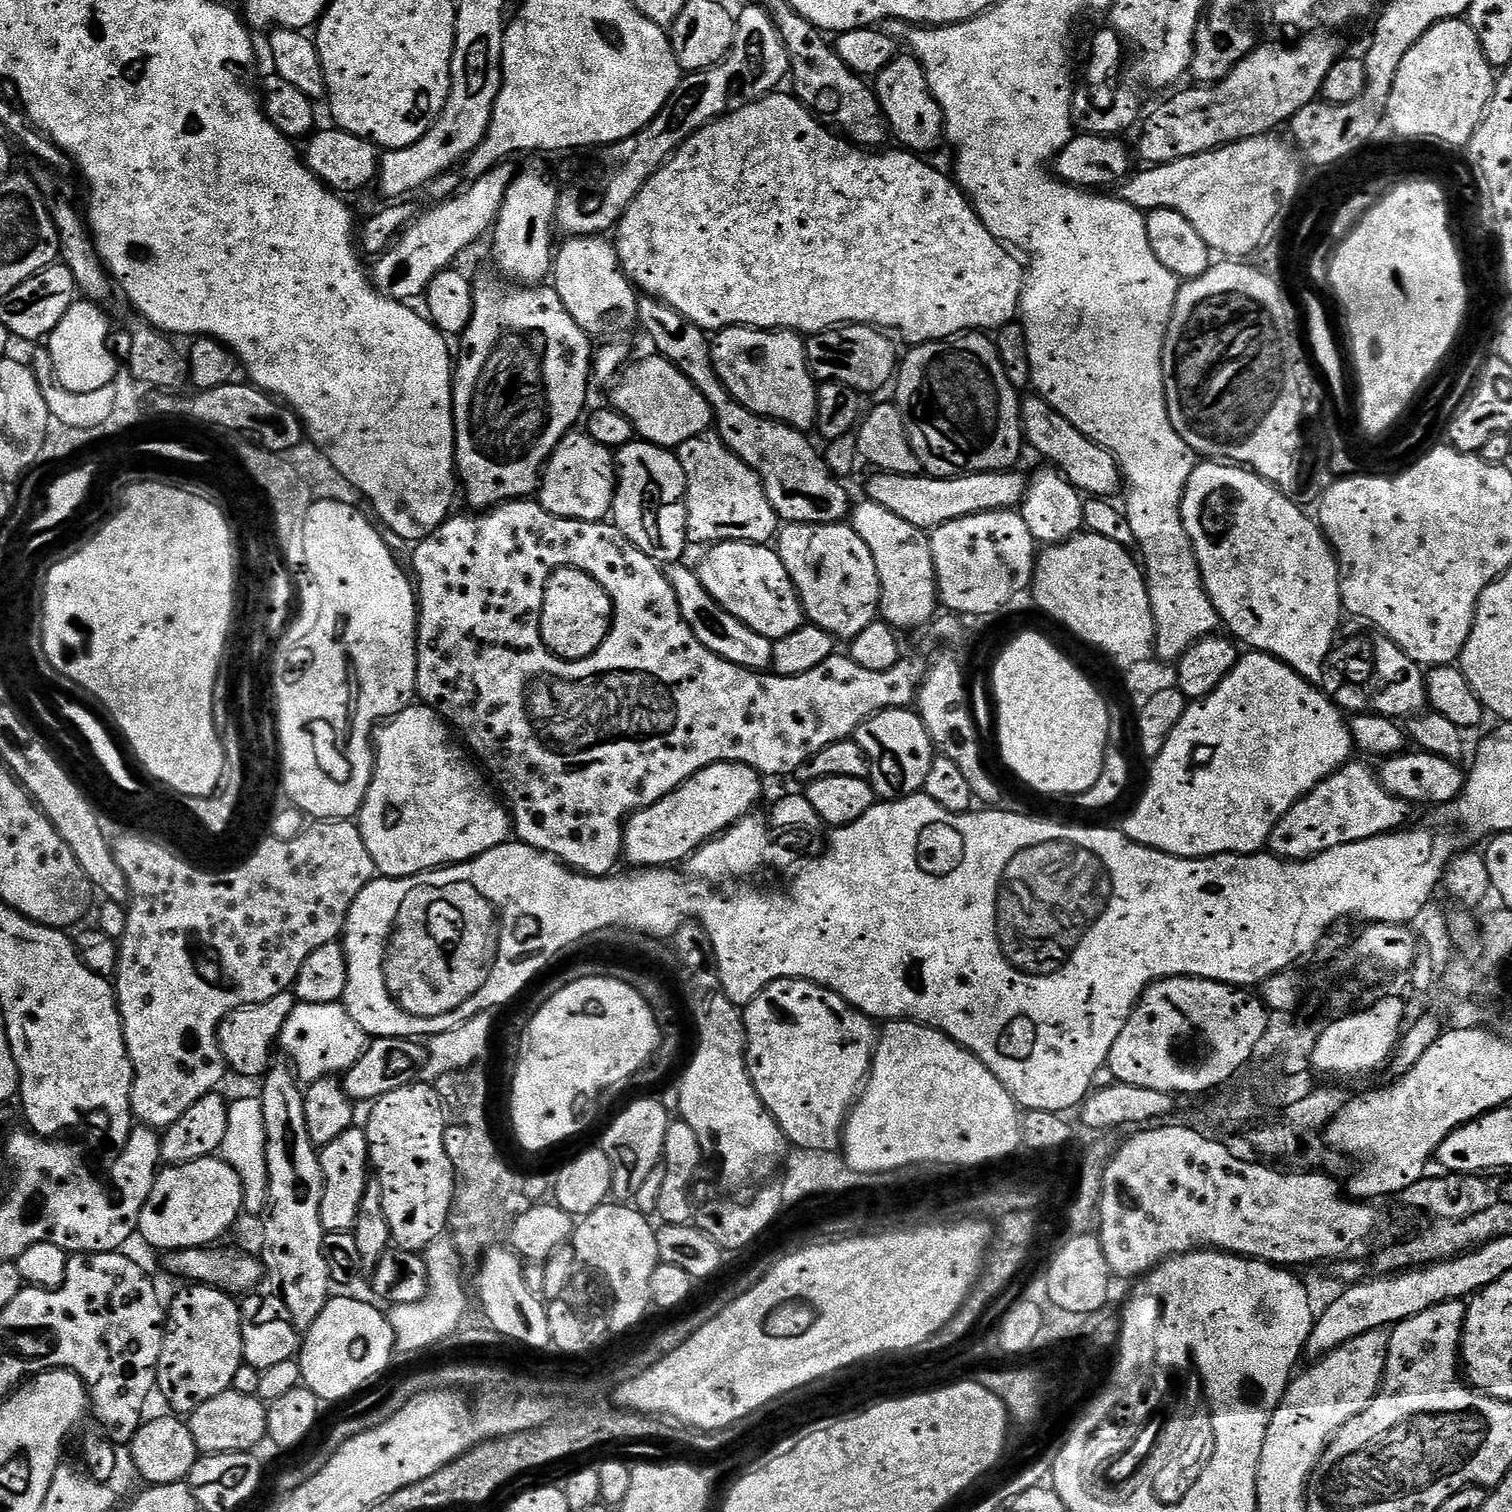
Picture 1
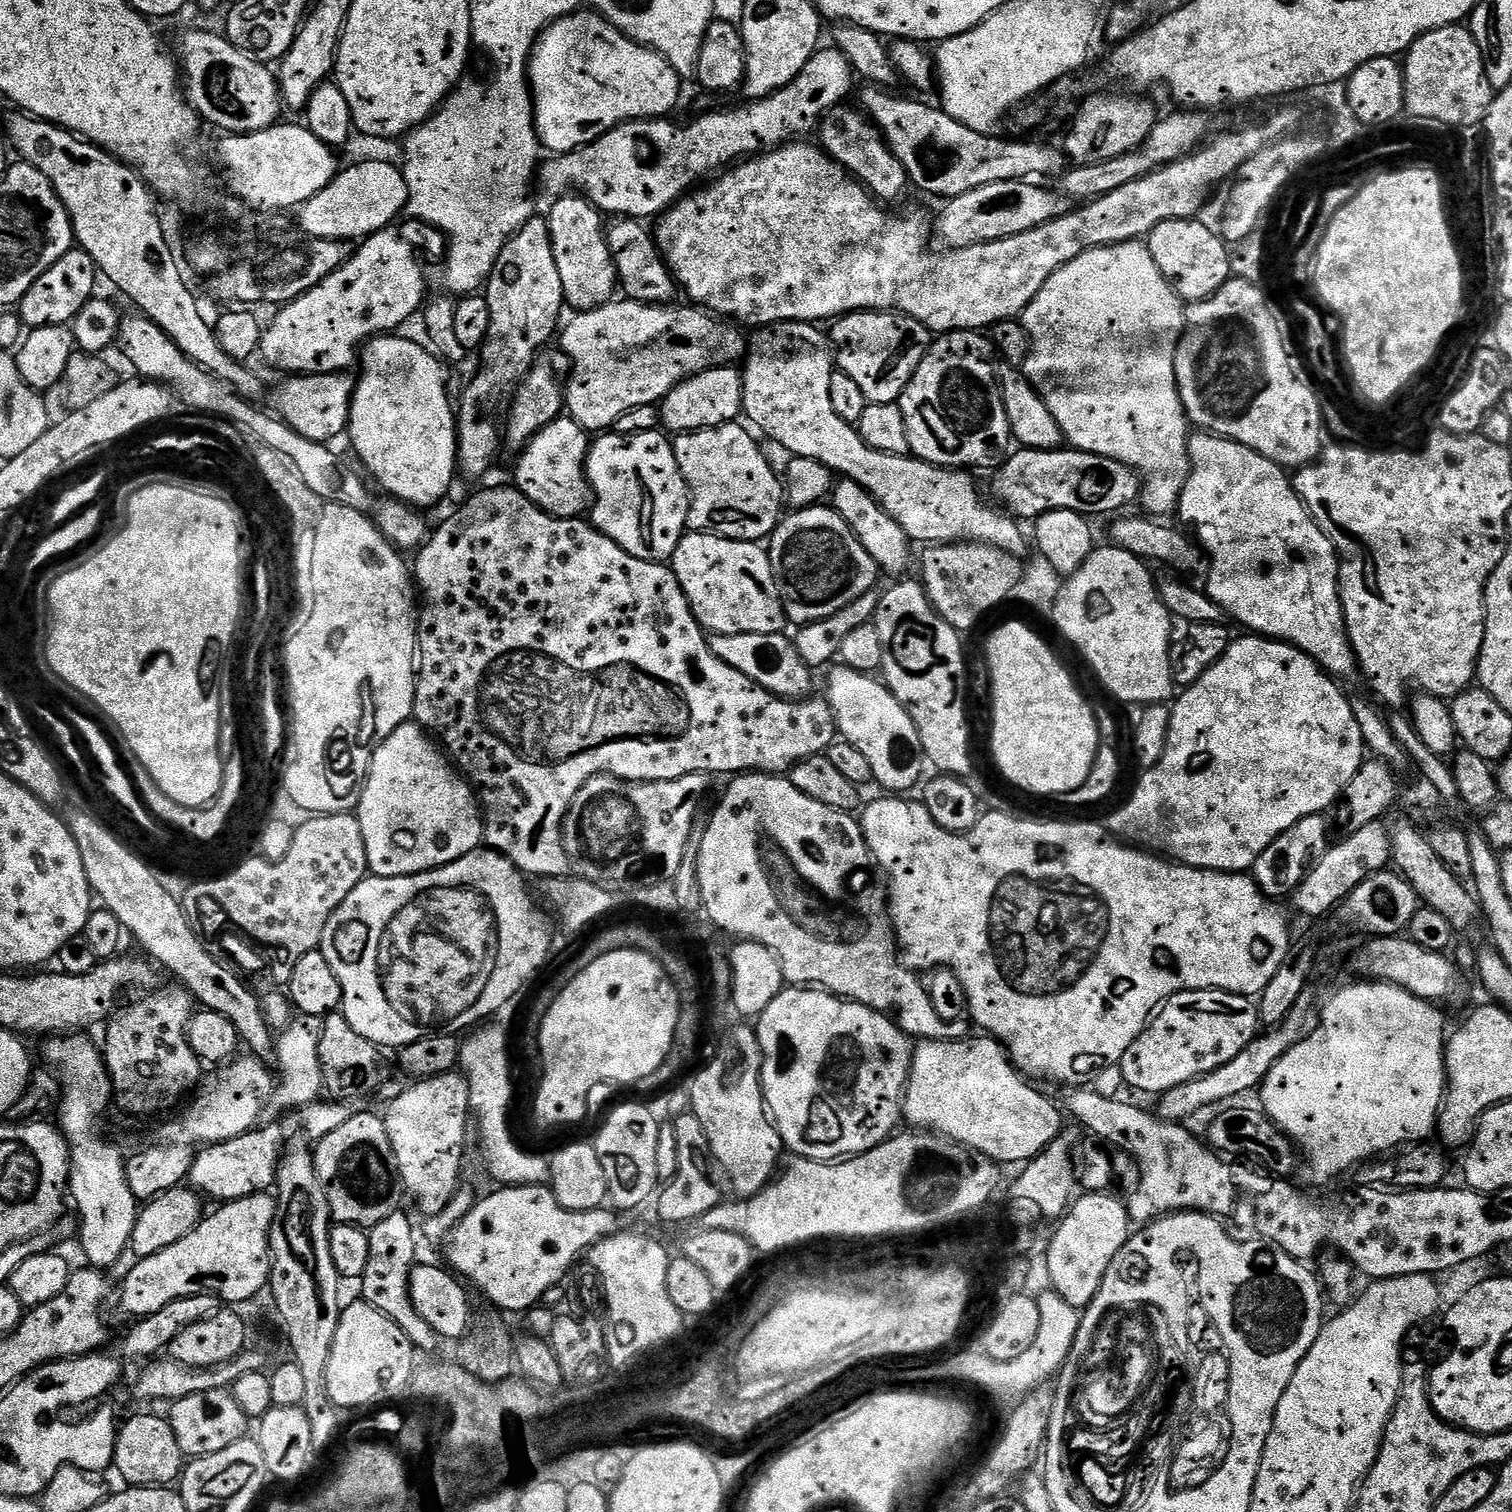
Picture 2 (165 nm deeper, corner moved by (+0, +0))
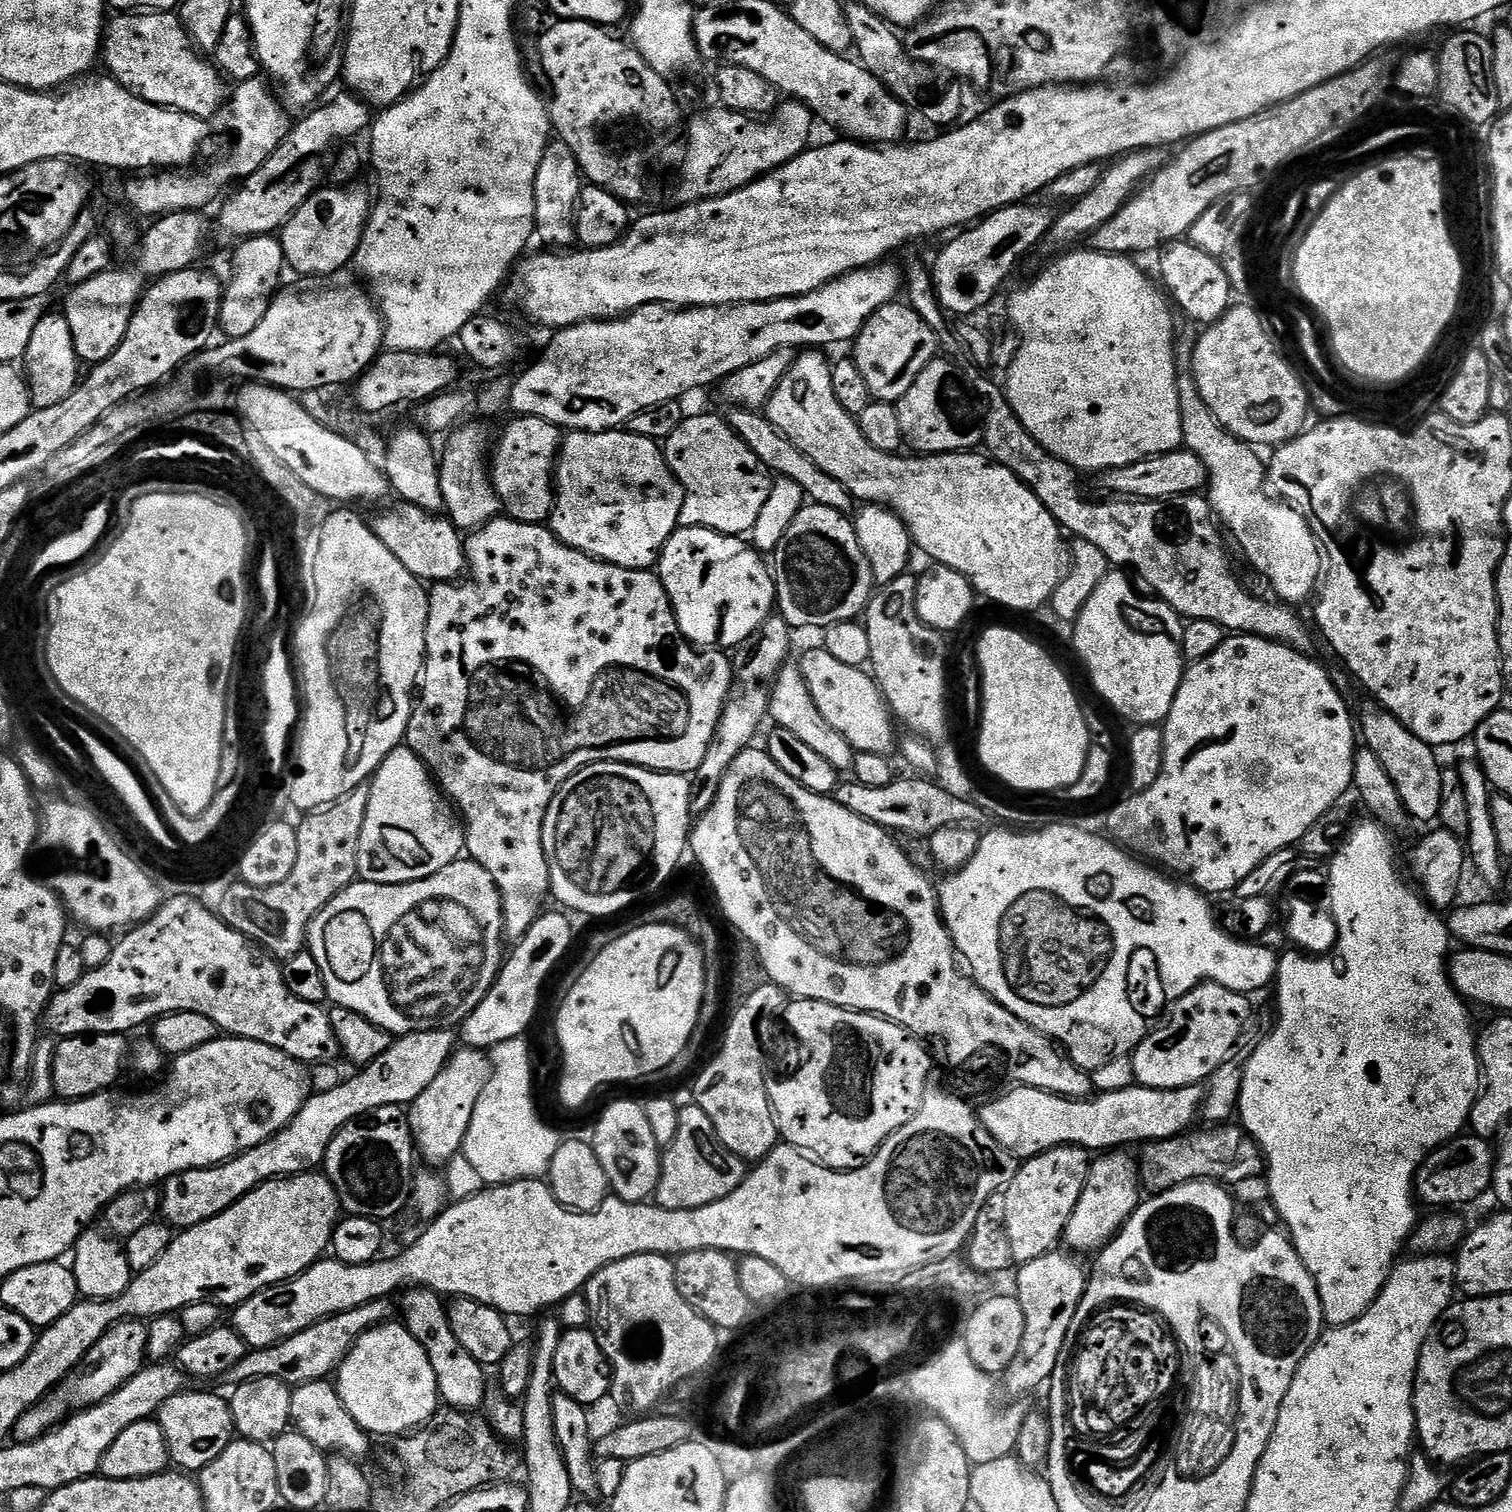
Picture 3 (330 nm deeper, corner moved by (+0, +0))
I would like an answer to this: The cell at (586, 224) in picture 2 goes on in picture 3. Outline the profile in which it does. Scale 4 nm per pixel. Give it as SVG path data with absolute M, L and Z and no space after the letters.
M553 139L546 146L546 154L542 154L542 162L538 162L538 174L534 178L535 235L541 236L548 246L564 250L577 243L576 204L580 200L581 187L582 173L574 150L570 150L564 140Z

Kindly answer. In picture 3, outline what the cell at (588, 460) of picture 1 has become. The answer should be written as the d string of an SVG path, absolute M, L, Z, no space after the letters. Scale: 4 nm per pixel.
M516 416L513 421L501 436L499 433L490 456L492 485L496 488L507 519L544 524L551 517L552 505L556 503L554 473L560 454L562 430L558 425L537 416Z

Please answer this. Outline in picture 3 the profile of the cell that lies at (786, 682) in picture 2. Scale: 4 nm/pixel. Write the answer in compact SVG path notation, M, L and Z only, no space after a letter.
M785 663L777 674L769 699L768 716L775 727L790 730L790 734L795 734L803 744L810 746L810 750L815 750L824 761L830 762L837 772L844 774L851 769L857 751L846 742L846 738L842 738L842 734L838 734L838 730L834 730L834 726L830 726L830 722L826 722L826 718L822 718L818 706L814 706L814 698L806 686L806 678L802 678L799 663Z

